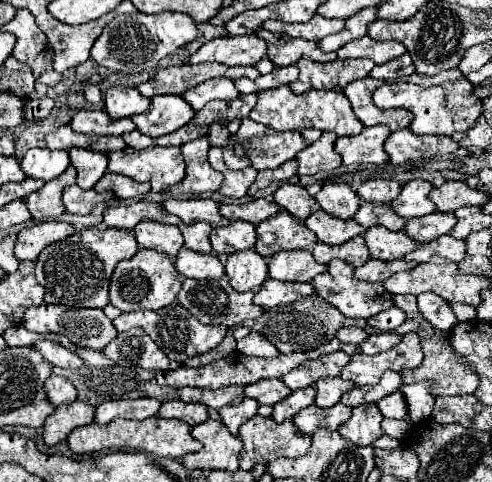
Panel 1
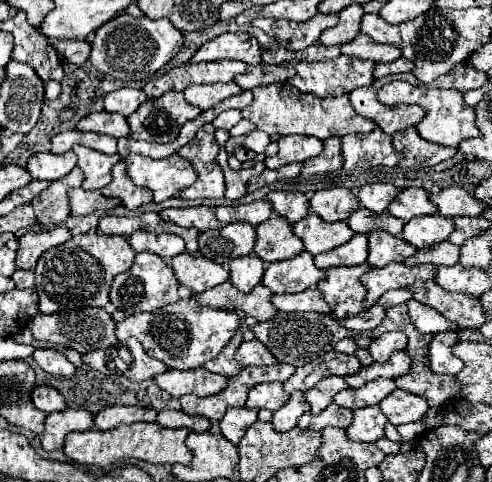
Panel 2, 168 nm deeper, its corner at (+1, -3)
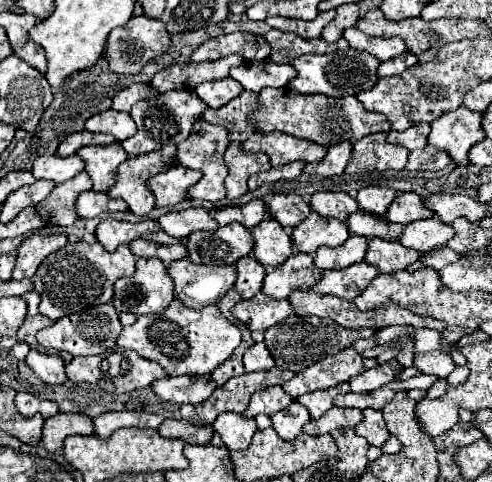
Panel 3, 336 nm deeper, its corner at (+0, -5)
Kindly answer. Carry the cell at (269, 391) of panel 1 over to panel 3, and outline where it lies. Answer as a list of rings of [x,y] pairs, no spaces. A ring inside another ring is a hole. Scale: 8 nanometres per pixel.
[[[271,386],[265,390],[259,390],[251,396],[251,402],[247,406],[247,410],[243,412],[243,416],[253,418],[257,414],[267,414],[273,416],[275,412],[287,408],[293,402],[291,396],[287,396],[287,392],[281,386]]]

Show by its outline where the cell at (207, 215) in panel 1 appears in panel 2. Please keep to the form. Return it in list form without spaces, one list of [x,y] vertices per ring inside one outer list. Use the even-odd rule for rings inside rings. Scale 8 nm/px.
[[[210,206],[166,208],[166,210],[160,212],[160,216],[162,216],[162,220],[166,220],[166,222],[174,222],[174,224],[184,226],[184,228],[198,228],[200,232],[222,226],[222,224],[216,220],[214,208],[210,208]]]

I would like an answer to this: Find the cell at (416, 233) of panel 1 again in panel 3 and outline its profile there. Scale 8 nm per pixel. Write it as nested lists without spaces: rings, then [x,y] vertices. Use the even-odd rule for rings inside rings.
[[[429,218],[429,220],[419,220],[419,222],[409,222],[399,238],[399,242],[405,248],[413,248],[417,252],[431,252],[437,246],[445,246],[451,238],[455,236],[453,226]]]

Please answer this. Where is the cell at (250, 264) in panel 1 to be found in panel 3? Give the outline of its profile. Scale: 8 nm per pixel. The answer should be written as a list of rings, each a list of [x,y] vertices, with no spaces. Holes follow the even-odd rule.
[[[245,256],[241,258],[237,264],[237,282],[235,282],[235,290],[237,294],[243,298],[243,300],[249,300],[253,298],[255,294],[261,292],[261,286],[263,286],[263,278],[265,278],[265,268],[253,260],[251,256]]]

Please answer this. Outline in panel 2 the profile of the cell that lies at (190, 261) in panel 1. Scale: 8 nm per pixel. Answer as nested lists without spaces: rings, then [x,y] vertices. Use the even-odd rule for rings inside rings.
[[[182,252],[172,258],[172,268],[180,284],[192,288],[192,292],[204,292],[210,290],[212,286],[218,286],[230,278],[228,270],[222,268],[220,264],[192,256],[188,252]]]

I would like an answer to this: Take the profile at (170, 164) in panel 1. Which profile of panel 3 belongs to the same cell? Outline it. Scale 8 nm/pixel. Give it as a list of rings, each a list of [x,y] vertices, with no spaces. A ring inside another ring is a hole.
[[[173,166],[167,172],[161,172],[149,178],[149,188],[157,198],[157,206],[175,206],[187,198],[187,190],[199,182],[201,174],[197,170],[189,170],[185,166]]]

